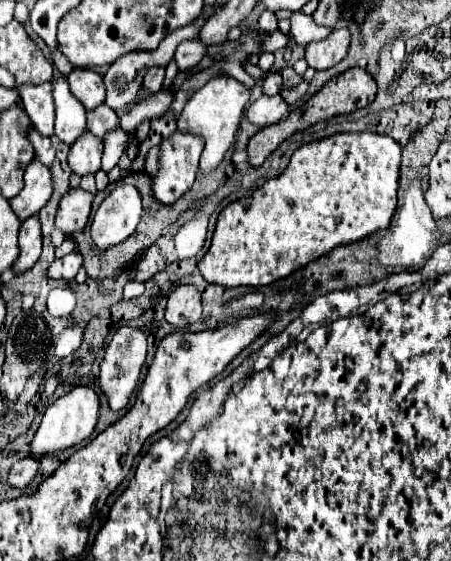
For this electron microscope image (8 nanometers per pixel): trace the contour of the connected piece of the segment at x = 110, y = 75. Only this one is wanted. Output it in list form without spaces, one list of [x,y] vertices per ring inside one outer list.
[[[199,17],[193,25],[181,27],[181,29],[177,29],[177,31],[169,33],[169,37],[165,37],[165,41],[161,41],[161,45],[159,45],[155,51],[149,51],[149,53],[127,53],[125,57],[117,59],[117,61],[107,69],[107,73],[103,75],[103,83],[105,83],[105,105],[109,105],[109,107],[115,109],[115,111],[121,109],[121,107],[125,107],[125,105],[129,105],[129,103],[137,97],[137,91],[139,91],[139,87],[141,87],[141,81],[143,81],[145,73],[147,73],[153,65],[155,65],[155,67],[165,67],[165,65],[169,63],[169,59],[173,57],[177,45],[179,45],[181,41],[189,39],[189,37],[197,37],[197,35],[199,35],[199,29],[203,27],[203,23],[205,23],[205,19]]]

